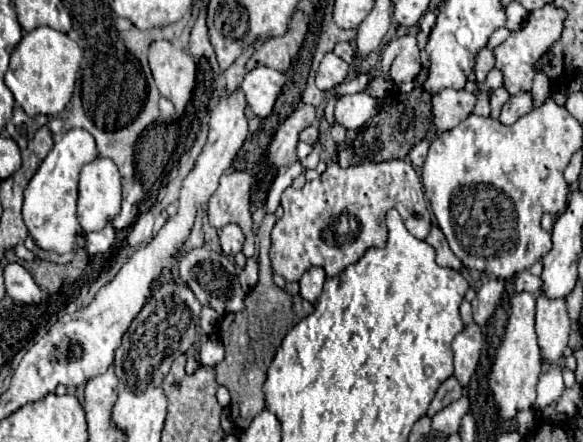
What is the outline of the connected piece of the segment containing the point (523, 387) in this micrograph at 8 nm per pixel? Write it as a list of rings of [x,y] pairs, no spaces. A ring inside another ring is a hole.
[[[521,292],[511,298],[511,310],[507,318],[505,336],[501,346],[497,348],[493,370],[489,374],[489,388],[501,418],[513,418],[517,410],[533,406],[535,386],[543,372],[541,368],[543,368],[543,358],[541,358],[541,348],[537,346],[537,334],[535,334],[535,296],[529,292]]]

